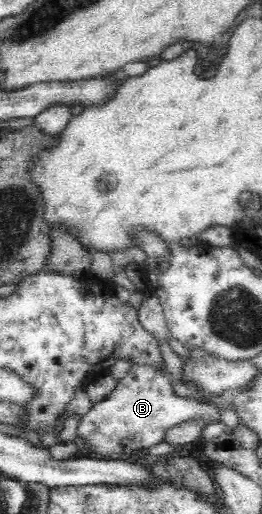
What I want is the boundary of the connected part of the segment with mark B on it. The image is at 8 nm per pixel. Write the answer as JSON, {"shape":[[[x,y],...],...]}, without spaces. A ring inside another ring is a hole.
{"shape":[[[166,362],[156,365],[132,363],[126,375],[116,381],[114,391],[81,417],[77,433],[78,437],[84,439],[84,453],[88,456],[128,460],[132,453],[162,443],[169,429],[187,419],[204,416],[210,423],[221,421],[219,409],[211,403],[176,395],[172,380]]]}

